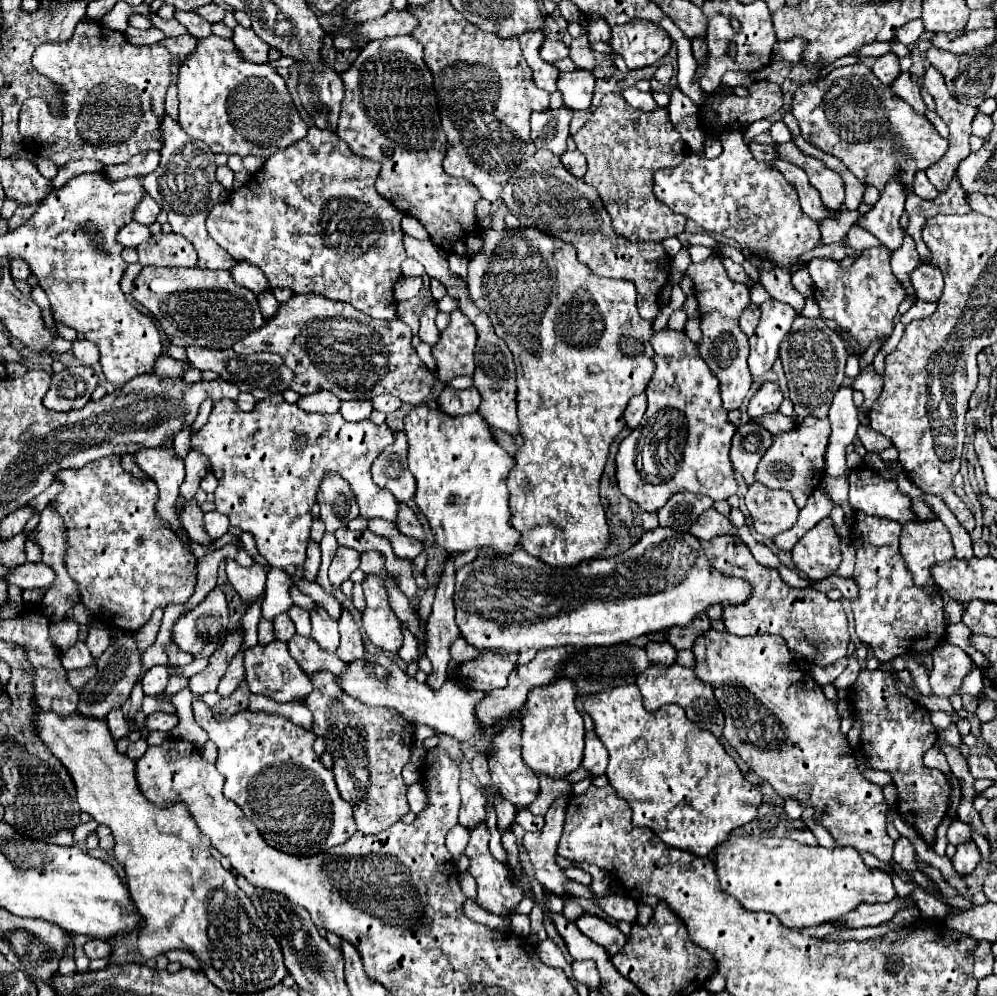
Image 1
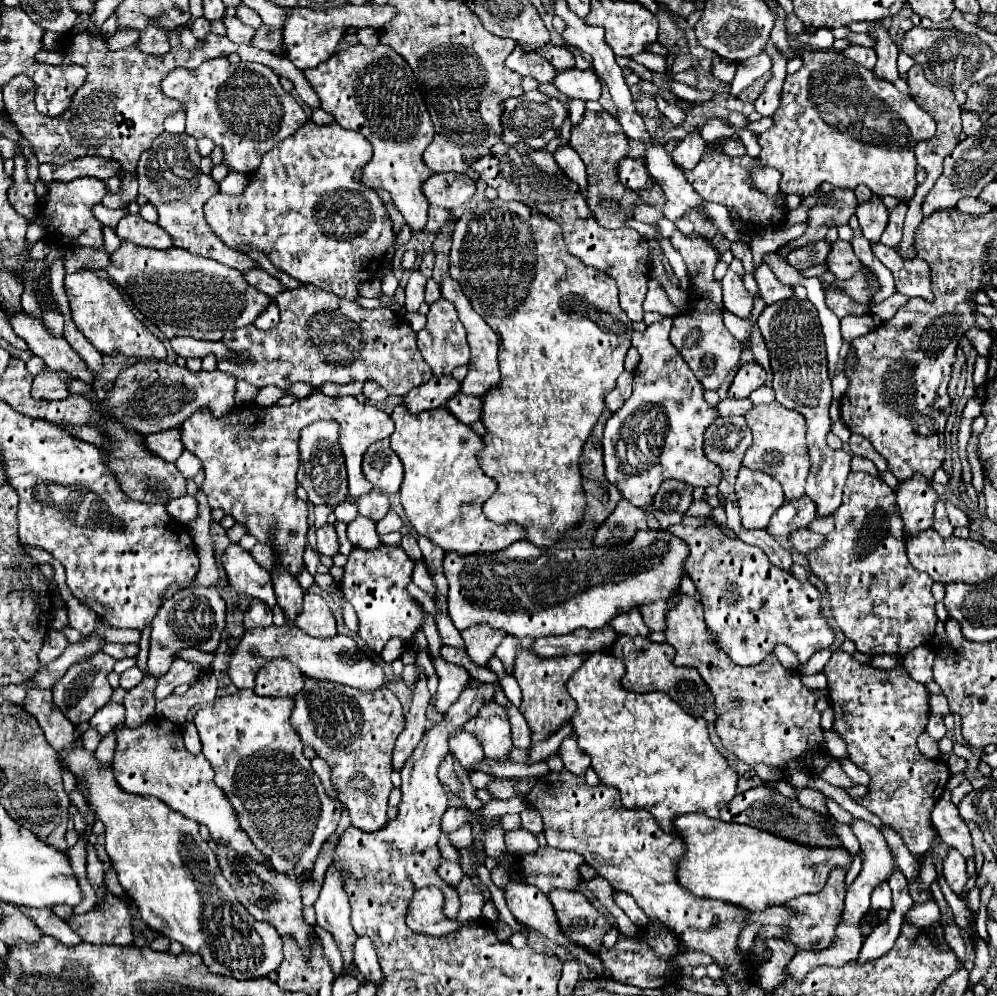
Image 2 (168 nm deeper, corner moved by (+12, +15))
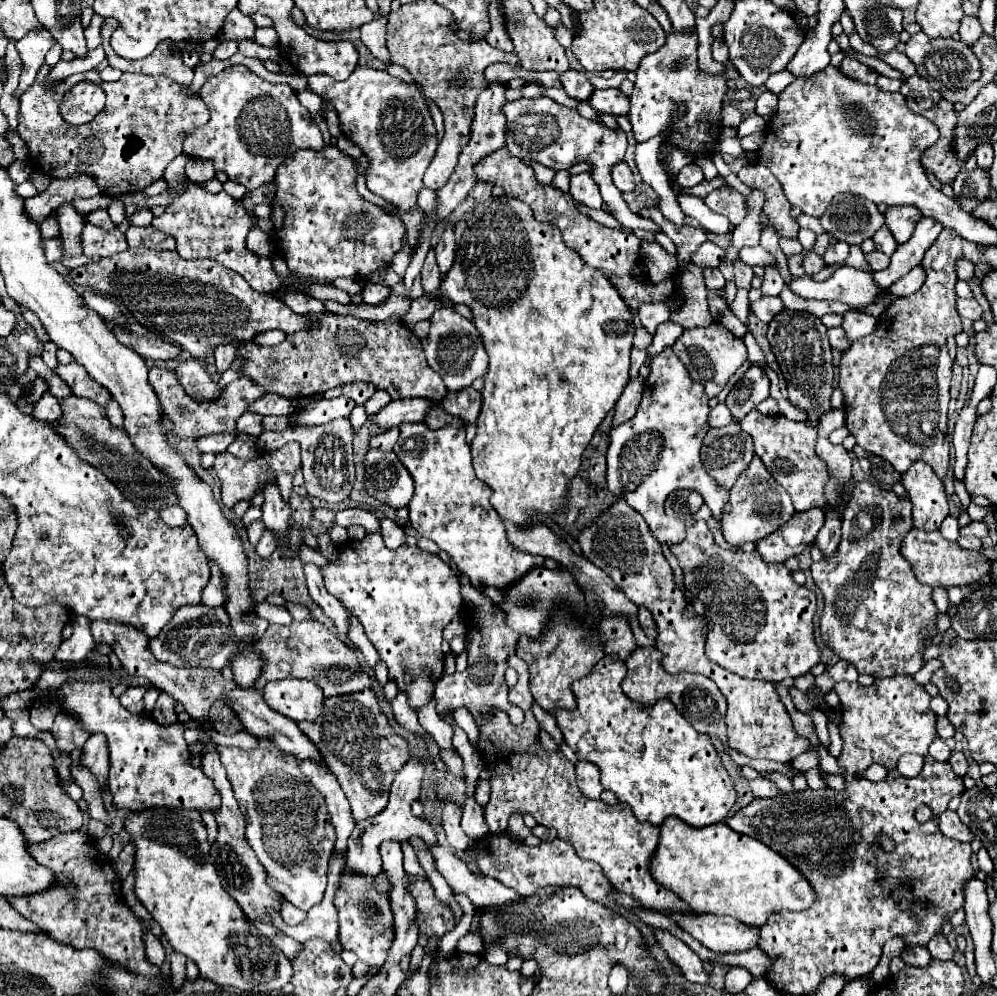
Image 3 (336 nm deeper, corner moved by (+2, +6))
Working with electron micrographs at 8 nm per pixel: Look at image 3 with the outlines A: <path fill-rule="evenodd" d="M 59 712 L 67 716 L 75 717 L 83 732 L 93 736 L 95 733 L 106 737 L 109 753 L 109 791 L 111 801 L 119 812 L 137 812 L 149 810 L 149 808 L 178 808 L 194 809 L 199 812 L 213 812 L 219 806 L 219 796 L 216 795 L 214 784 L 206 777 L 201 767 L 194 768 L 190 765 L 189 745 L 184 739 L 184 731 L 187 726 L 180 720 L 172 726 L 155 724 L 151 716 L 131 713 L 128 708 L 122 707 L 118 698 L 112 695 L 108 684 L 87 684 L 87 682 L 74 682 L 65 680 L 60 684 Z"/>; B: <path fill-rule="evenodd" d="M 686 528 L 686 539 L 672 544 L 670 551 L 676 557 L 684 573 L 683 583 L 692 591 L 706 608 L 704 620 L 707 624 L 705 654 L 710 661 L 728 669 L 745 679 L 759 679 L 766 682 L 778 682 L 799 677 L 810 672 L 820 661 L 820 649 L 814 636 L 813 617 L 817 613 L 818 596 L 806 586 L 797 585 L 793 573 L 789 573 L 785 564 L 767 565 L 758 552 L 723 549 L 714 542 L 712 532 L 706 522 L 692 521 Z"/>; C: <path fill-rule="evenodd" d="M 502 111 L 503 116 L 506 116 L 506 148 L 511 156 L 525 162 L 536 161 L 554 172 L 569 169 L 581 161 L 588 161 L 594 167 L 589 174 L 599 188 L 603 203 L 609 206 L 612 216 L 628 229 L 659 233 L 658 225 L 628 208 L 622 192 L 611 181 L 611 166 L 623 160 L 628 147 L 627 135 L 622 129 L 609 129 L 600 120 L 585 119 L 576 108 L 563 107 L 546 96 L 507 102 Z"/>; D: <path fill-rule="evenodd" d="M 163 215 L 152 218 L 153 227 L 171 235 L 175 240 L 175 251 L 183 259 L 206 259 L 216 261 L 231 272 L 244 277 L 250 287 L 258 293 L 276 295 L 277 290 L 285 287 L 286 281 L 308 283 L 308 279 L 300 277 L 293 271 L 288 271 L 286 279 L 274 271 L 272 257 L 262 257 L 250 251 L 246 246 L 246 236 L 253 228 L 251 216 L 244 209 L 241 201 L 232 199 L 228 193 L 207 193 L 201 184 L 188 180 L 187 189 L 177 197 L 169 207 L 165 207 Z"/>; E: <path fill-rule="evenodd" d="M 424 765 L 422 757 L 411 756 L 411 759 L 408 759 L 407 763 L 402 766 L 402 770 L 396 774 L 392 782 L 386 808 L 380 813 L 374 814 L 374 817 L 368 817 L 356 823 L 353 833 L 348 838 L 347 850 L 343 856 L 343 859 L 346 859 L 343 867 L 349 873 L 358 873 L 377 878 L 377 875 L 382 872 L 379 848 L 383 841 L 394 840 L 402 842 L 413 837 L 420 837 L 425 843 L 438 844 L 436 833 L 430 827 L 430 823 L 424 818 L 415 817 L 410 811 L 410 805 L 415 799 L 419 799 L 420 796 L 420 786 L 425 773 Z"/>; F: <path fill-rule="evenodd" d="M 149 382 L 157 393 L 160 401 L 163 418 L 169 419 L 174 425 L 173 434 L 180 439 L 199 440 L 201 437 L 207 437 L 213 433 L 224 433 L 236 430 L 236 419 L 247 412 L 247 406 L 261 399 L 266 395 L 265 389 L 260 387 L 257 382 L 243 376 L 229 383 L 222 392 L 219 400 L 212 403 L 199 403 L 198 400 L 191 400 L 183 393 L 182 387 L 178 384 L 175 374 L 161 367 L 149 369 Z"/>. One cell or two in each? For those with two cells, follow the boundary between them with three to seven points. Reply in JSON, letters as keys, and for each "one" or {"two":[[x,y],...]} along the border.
{"A":"one","B":"one","C":"one","D":"one","E":"one","F":"one"}

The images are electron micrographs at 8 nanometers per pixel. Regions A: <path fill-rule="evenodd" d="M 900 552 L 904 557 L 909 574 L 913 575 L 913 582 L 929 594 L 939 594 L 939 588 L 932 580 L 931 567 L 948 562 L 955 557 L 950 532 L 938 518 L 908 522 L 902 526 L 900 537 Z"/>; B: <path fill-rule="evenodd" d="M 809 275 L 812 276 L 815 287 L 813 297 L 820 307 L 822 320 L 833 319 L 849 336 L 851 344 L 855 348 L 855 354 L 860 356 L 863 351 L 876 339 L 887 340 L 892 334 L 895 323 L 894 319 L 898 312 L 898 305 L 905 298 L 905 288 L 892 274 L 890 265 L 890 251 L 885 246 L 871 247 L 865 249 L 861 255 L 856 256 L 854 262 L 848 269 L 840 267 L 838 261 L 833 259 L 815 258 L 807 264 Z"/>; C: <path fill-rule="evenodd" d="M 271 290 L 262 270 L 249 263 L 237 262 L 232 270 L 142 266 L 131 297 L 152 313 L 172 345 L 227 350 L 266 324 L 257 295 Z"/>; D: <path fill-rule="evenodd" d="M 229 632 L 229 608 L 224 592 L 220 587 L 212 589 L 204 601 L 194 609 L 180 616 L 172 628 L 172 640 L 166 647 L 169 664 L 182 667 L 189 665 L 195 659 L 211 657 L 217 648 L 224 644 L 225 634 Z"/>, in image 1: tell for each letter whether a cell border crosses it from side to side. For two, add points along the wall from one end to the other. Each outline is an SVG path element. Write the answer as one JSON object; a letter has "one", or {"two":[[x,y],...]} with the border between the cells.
{"A":"one","B":"one","C":{"two":[[231,270],[231,277],[238,284],[247,287],[256,295]]},"D":{"two":[[172,643],[183,650],[194,659]]}}

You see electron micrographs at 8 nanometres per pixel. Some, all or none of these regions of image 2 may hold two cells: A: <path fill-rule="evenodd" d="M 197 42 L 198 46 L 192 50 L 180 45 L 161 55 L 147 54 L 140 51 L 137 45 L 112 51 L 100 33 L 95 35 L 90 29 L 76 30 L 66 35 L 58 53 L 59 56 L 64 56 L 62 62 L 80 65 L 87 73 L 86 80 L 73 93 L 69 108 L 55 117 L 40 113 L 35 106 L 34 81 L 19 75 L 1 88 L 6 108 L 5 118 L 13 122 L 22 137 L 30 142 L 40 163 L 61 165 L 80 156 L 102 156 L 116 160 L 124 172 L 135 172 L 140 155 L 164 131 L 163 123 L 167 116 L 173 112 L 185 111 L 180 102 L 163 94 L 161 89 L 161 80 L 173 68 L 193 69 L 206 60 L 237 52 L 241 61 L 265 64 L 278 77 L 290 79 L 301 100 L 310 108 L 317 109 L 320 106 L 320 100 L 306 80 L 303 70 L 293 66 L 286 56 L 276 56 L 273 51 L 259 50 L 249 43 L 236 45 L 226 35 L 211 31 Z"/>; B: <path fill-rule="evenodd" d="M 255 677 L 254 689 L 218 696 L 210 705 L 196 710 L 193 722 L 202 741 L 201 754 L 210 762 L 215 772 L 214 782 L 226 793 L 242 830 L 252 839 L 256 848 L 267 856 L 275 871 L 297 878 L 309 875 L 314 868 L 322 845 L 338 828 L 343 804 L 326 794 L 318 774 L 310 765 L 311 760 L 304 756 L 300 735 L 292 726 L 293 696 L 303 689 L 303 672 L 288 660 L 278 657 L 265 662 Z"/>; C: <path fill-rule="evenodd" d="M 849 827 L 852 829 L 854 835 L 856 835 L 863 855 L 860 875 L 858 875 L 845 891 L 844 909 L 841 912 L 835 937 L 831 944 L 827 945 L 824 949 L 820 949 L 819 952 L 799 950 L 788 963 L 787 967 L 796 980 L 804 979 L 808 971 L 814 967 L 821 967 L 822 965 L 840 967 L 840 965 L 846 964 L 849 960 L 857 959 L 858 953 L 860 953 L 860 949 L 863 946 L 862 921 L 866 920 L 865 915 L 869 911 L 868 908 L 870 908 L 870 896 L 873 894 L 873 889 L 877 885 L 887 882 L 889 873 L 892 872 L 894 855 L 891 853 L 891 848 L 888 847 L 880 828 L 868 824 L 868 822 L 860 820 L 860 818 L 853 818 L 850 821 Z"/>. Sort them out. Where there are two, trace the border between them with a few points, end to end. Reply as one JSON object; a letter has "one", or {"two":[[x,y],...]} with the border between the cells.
{"A":"one","B":{"two":[[254,689],[259,695],[292,697]]},"C":"one"}

